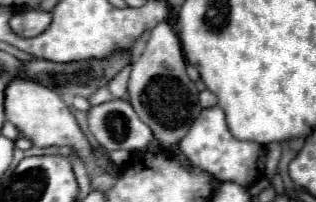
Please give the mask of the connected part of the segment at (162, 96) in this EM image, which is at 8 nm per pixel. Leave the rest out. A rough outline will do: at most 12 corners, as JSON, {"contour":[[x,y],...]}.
{"contour":[[159,22],[131,66],[129,102],[177,144],[199,116],[177,32]]}

